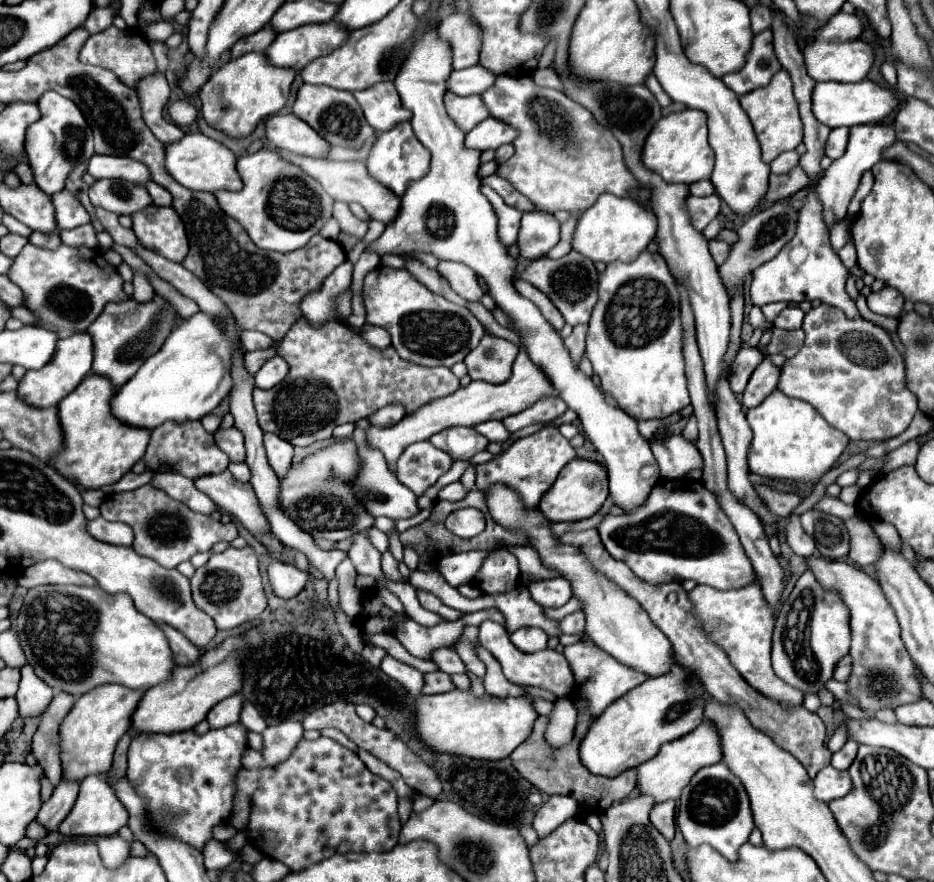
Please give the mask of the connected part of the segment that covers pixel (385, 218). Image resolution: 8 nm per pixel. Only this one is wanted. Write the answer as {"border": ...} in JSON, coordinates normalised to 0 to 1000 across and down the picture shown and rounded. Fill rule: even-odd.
{"border":[[[300,170],[300,177],[315,188],[321,188],[330,200],[338,202],[345,213],[358,224],[358,227],[366,227],[366,229],[383,229],[398,249],[407,249],[409,254],[420,254],[420,249],[424,249],[426,240],[428,240],[428,222],[422,222],[413,211],[409,211],[407,206],[403,206],[394,193],[390,184],[351,184],[345,179],[332,179],[332,177],[319,177],[319,175],[310,175]]]}

